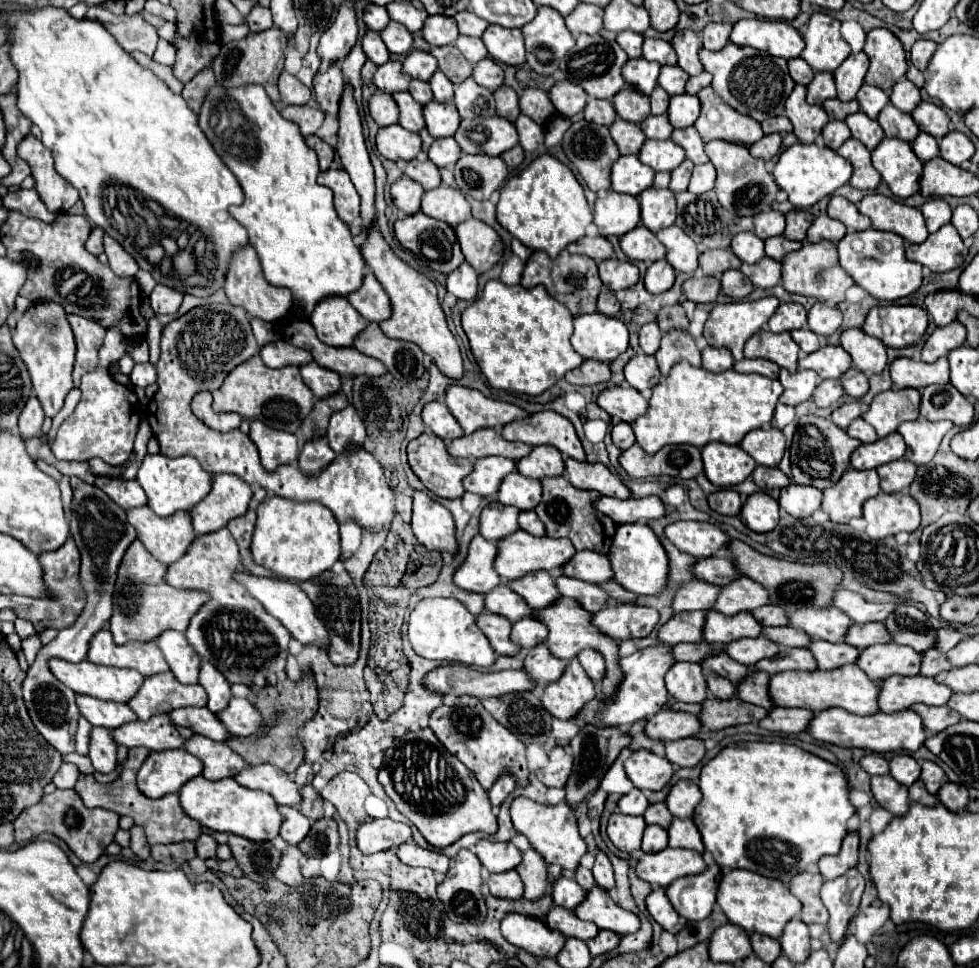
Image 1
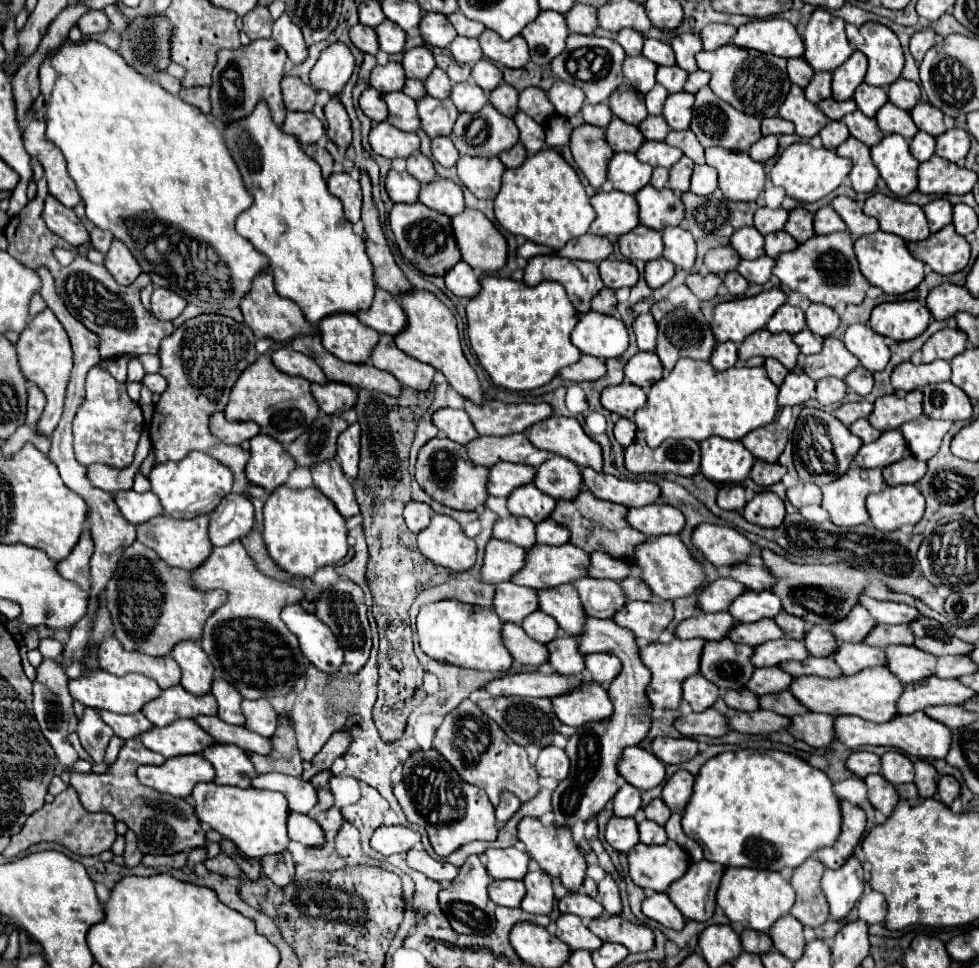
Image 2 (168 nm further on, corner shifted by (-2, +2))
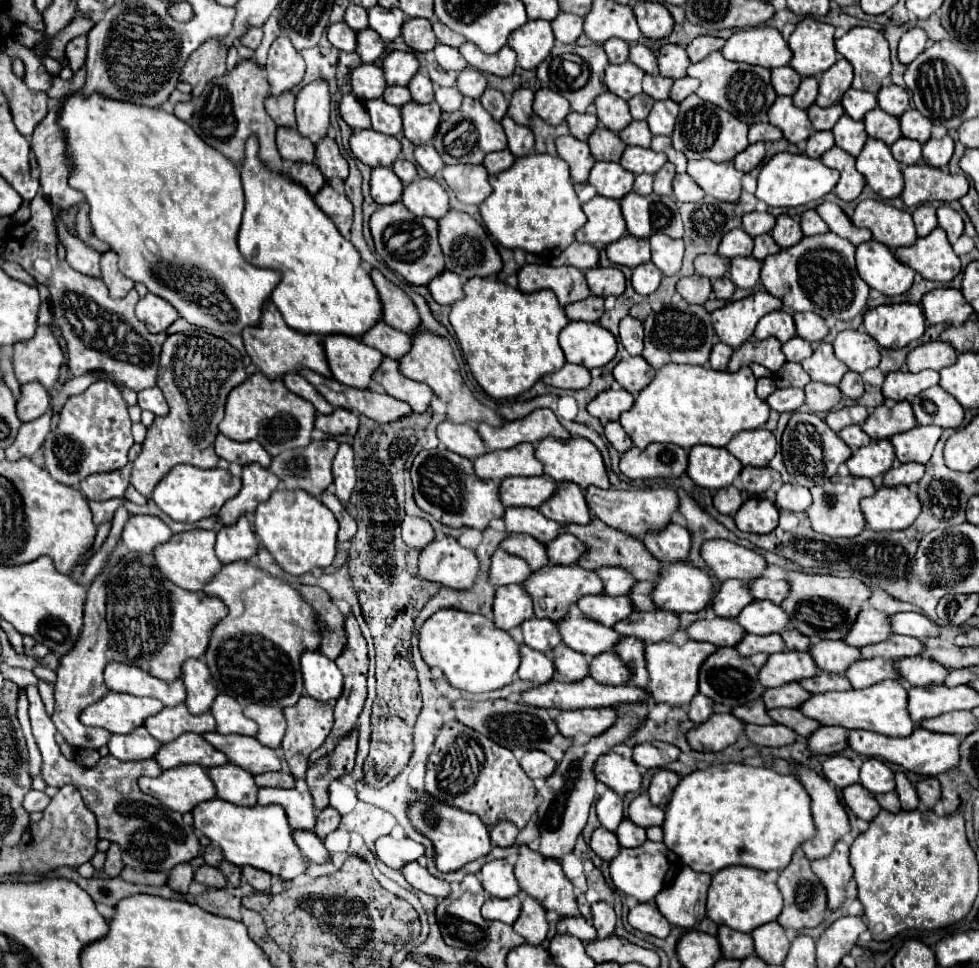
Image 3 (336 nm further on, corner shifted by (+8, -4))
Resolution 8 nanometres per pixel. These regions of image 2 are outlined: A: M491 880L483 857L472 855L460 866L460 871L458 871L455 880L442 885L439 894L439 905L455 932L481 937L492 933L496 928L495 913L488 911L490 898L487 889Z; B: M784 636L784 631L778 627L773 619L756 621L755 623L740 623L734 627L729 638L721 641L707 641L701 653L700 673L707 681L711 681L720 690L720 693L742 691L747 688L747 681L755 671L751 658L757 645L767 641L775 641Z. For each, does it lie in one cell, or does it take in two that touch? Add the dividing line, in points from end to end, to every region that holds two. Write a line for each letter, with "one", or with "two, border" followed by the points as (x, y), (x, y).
A: one
B: two, border (728, 638), (737, 643), (744, 643), (755, 647)

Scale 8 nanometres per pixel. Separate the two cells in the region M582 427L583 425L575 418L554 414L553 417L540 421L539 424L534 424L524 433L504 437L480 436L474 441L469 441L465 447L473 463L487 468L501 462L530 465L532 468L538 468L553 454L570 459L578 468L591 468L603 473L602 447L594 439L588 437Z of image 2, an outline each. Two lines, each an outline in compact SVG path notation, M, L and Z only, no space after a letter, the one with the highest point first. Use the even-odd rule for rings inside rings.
M554 414L553 417L540 421L539 424L534 424L525 433L530 438L532 445L537 449L570 459L578 468L591 468L594 471L603 473L602 447L594 439L588 437L582 427L583 425L575 418L556 416Z
M525 432L504 437L480 436L474 441L469 441L465 447L473 463L487 468L501 462L538 468L551 457L548 451L532 445Z

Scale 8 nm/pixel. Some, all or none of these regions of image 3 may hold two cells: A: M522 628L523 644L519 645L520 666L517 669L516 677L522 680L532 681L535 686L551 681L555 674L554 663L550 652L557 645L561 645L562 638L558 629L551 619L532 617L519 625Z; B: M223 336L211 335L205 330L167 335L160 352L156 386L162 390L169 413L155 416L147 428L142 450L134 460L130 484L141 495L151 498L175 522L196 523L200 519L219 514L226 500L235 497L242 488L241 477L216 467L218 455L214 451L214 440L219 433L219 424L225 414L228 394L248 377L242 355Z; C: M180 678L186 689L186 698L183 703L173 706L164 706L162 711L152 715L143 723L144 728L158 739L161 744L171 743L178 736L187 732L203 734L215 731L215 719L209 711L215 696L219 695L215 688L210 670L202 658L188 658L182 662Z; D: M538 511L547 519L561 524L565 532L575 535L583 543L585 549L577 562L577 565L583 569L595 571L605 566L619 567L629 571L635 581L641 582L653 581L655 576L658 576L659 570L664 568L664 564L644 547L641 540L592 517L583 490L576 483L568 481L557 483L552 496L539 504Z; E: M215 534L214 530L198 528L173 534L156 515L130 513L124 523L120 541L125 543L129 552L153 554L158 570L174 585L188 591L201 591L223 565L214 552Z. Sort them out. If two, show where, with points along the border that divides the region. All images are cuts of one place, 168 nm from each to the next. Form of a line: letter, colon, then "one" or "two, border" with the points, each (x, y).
A: two, border (522, 644), (527, 644), (532, 648), (549, 653)
B: two, border (215, 467), (202, 468), (188, 463), (176, 464), (153, 486), (151, 497)
C: two, border (184, 702), (185, 706), (193, 714), (200, 714), (208, 710)
D: two, border (591, 516), (584, 524), (568, 522), (562, 525)
E: two, border (173, 534), (164, 542), (160, 542), (152, 550), (153, 553)

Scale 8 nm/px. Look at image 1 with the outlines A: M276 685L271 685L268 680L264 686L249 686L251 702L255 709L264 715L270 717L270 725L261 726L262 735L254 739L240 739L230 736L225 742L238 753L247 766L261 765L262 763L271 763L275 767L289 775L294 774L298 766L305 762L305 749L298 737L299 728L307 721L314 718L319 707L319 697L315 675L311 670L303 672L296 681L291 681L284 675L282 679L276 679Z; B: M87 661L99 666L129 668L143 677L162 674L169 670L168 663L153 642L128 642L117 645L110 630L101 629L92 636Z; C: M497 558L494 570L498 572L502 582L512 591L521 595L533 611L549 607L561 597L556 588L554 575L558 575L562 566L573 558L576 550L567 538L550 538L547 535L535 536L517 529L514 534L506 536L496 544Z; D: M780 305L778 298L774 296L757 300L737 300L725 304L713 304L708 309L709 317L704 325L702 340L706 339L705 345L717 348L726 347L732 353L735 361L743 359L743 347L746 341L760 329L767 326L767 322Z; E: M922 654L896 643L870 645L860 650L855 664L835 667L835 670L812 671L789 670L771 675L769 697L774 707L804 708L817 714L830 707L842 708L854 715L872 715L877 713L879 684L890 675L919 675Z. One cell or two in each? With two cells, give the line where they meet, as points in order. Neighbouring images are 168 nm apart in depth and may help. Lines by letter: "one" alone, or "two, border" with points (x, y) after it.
A: one
B: one
C: two, border (554, 574), (545, 569), (539, 569), (504, 582)
D: one
E: two, border (854, 664), (870, 679), (879, 683)

